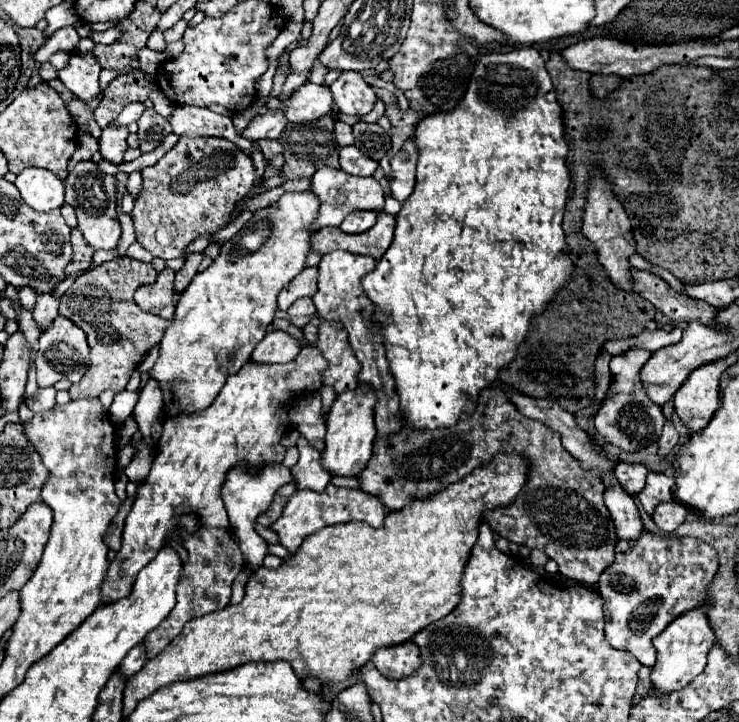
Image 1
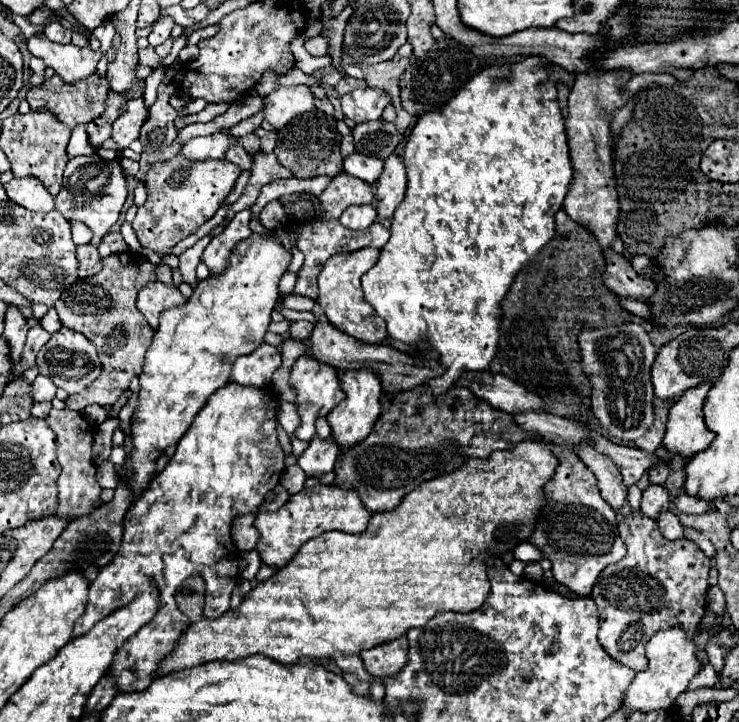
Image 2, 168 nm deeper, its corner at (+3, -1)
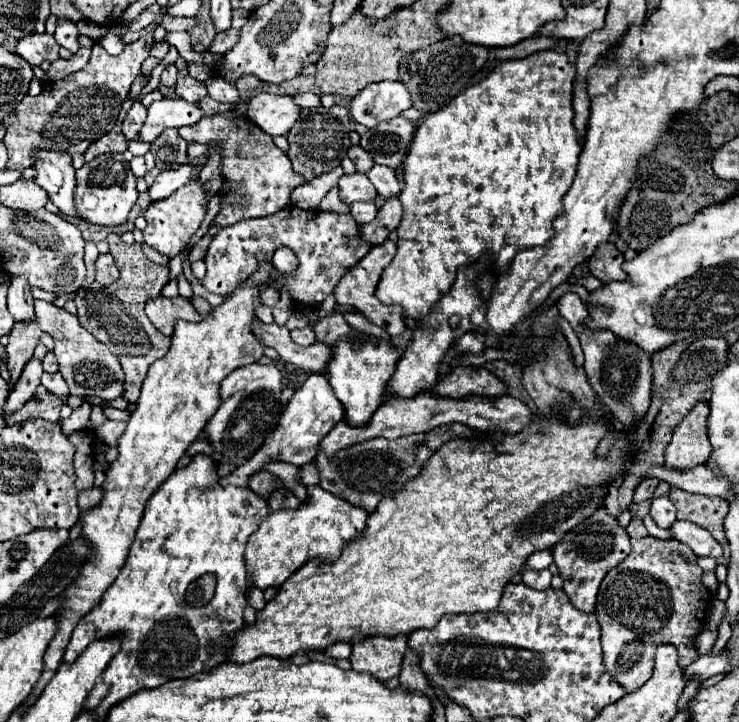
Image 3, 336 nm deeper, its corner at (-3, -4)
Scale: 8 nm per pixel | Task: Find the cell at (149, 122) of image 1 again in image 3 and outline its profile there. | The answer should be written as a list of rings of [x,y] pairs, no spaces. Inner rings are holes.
[[[167,129],[165,133],[161,133],[161,137],[153,141],[151,153],[155,155],[159,171],[177,169],[187,161],[187,143],[177,133],[177,129]]]

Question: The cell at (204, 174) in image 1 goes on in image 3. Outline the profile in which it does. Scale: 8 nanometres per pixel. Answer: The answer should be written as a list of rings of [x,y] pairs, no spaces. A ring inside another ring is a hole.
[[[191,181],[189,185],[183,185],[171,197],[155,201],[145,211],[145,219],[147,219],[147,229],[143,231],[145,243],[167,257],[175,257],[181,249],[185,249],[185,245],[193,237],[193,233],[199,229],[199,225],[205,217],[205,211],[207,211],[207,199],[205,199],[205,191],[203,191],[203,183]]]

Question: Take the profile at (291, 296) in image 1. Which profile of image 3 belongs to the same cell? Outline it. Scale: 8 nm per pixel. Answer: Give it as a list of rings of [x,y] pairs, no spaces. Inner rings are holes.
[[[291,205],[269,217],[243,219],[231,227],[221,229],[213,237],[203,259],[207,265],[207,273],[199,283],[209,293],[229,295],[255,273],[255,265],[259,265],[261,261],[269,261],[271,251],[279,247],[289,247],[299,261],[297,269],[291,275],[283,277],[283,287],[289,291],[295,303],[303,305],[319,305],[329,293],[333,293],[343,273],[369,251],[369,243],[361,241],[357,223],[351,215],[303,211]]]

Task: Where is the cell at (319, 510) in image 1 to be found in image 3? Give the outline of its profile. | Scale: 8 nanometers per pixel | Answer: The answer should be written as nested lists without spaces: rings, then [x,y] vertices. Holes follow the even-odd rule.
[[[307,485],[307,503],[295,511],[271,511],[259,529],[249,537],[245,549],[245,567],[251,585],[265,591],[267,587],[281,587],[289,575],[311,559],[333,563],[343,553],[343,547],[363,535],[367,511],[323,491],[319,485]]]

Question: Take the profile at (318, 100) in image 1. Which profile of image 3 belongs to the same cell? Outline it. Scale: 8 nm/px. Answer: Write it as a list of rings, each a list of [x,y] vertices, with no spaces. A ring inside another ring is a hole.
[[[255,93],[247,101],[247,117],[257,123],[267,135],[285,135],[299,117],[297,105],[289,95]]]

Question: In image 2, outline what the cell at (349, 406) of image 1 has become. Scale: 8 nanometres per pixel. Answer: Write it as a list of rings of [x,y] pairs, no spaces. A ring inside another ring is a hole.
[[[341,370],[339,380],[341,380],[341,388],[345,390],[345,400],[339,402],[327,414],[327,422],[331,426],[333,440],[337,442],[341,452],[347,452],[353,446],[357,446],[359,442],[363,442],[369,436],[369,432],[373,430],[373,424],[381,414],[383,388],[381,388],[379,378],[375,374],[371,374],[371,370],[345,370],[345,372]]]

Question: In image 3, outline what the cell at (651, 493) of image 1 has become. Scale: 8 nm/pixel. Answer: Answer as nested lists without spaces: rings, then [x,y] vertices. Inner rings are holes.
[[[657,497],[651,503],[651,517],[661,529],[669,529],[675,523],[675,505],[667,497]]]

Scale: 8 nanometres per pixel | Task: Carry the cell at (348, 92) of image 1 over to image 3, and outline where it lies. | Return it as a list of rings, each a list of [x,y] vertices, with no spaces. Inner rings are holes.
[[[379,81],[367,85],[351,99],[349,113],[357,123],[373,129],[381,121],[401,115],[411,105],[411,95],[401,81]]]

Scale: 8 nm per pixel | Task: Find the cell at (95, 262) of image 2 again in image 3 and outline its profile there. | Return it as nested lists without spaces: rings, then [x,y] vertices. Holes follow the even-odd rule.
[[[107,253],[107,255],[99,255],[97,259],[97,283],[99,285],[111,285],[113,281],[117,281],[119,277],[119,269],[113,261],[113,257]]]

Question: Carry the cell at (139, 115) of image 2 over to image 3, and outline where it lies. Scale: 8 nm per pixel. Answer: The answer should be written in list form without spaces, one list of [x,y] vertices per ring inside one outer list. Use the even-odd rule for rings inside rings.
[[[163,97],[161,101],[151,103],[147,109],[147,121],[143,129],[139,131],[141,141],[155,141],[165,129],[169,127],[183,127],[183,125],[193,125],[203,117],[203,111],[199,103],[187,103],[185,99],[167,99]]]

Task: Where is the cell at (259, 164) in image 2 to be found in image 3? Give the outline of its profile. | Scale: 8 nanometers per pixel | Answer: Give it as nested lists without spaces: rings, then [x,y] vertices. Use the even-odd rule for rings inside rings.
[[[233,109],[211,117],[203,117],[197,125],[181,127],[179,135],[187,143],[215,145],[221,155],[221,175],[225,181],[223,187],[219,189],[221,211],[213,221],[215,223],[213,229],[191,249],[189,253],[191,263],[205,257],[215,231],[221,229],[221,223],[231,223],[231,221],[237,223],[241,217],[255,219],[255,217],[267,217],[271,213],[277,213],[289,205],[289,197],[293,189],[305,183],[305,179],[291,169],[289,157],[273,143],[273,139],[261,129],[257,129],[257,125],[247,117],[237,117]],[[229,213],[233,213],[233,217]]]

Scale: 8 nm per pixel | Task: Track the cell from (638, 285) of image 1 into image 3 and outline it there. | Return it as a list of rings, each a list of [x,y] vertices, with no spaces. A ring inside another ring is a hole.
[[[601,243],[588,259],[588,268],[590,273],[603,283],[625,281],[621,261],[625,261],[623,253],[619,253],[613,243]]]

